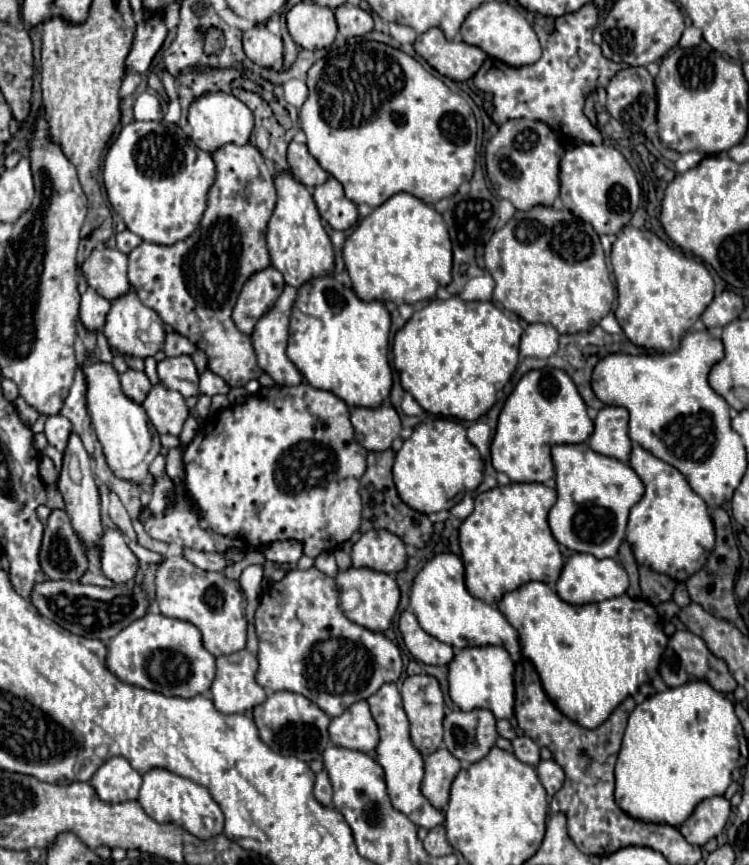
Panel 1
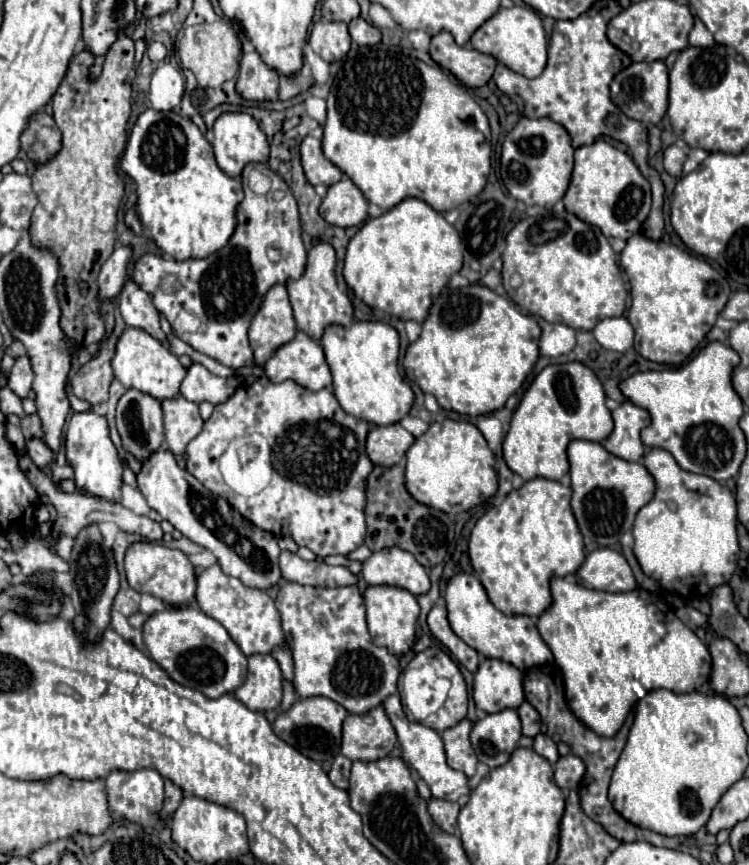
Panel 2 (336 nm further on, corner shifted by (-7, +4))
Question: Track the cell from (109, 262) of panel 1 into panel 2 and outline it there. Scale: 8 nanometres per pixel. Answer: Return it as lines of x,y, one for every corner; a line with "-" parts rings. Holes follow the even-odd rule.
127,280
119,294
119,310
127,326
143,328
165,344
165,334
159,326
159,312
153,306
151,296
141,290
133,280

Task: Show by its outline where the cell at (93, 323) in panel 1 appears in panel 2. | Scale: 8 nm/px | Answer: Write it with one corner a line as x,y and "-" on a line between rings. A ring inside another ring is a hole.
119,246
109,260
101,266
99,278
97,278
97,296
99,302
105,304
119,296
125,280
127,280
127,262
131,258
129,246

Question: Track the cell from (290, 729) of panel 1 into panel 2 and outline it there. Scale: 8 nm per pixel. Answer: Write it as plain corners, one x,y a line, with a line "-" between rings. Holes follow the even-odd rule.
311,696
311,698
299,698
287,712
281,712
273,722
273,732
297,748
301,754
309,756
315,762
331,760
339,754
341,748
341,724
347,716
347,710
339,706
337,702
325,698
325,696

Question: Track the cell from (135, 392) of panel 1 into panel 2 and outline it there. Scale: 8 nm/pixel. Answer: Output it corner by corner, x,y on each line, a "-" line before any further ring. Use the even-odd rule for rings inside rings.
127,390
117,404
117,430
123,448
129,450
139,462
165,442
161,402
151,394

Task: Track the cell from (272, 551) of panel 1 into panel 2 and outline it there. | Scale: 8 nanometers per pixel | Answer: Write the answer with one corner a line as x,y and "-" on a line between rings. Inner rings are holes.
159,448
141,462
137,486
145,496
147,504
157,510
163,520
171,522
183,536
187,536
195,544
211,550
217,556
225,574
235,576
243,584
261,590
267,590
269,586
281,582
277,562
281,548
277,544
277,538
271,536
271,532
255,528
249,520
239,516
239,512
235,512
235,508
231,508
223,498
207,490
187,470
181,470
169,450

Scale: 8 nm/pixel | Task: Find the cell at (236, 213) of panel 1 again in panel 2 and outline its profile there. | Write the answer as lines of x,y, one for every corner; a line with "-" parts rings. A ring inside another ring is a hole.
279,180
279,200
273,200
273,194
257,196
245,188
245,198
237,206
235,232
221,250
213,252
207,258
191,258
181,262
167,256
143,254
135,262
133,280
151,294
155,308
171,324
181,310
199,316
201,326
197,332
189,334
189,346
233,370
239,370
243,366
253,366
255,358
253,348
247,340
247,328
257,314
267,290
279,282
279,264
269,260
267,248
277,248
285,254
281,260
283,284
289,278
299,278
303,274
307,252
301,236
297,202
283,180

